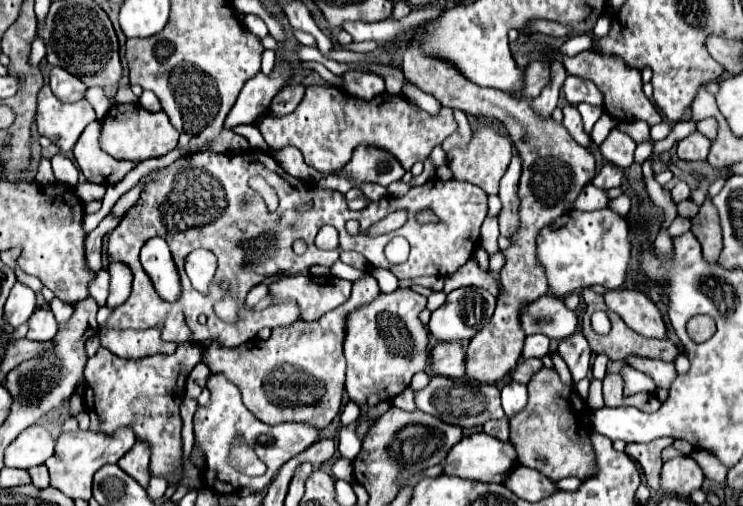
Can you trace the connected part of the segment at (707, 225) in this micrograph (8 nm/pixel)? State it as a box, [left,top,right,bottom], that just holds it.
[691,181,721,264]

